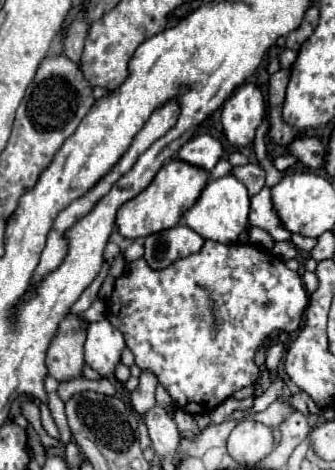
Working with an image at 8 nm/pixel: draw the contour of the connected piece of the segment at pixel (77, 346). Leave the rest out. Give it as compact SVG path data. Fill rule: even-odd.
M72 312L60 322L58 332L46 352L48 374L54 376L58 382L82 374L86 328L88 324L84 322L84 318Z

